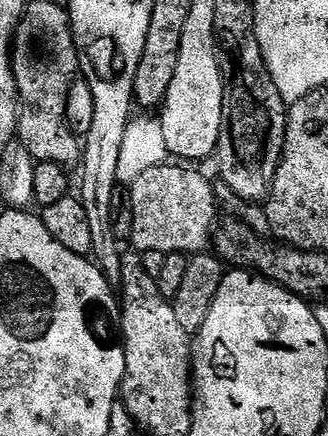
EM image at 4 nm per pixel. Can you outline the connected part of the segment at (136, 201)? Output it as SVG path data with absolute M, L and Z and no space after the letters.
M166 162L160 164L159 166L155 166L151 170L147 170L143 174L139 174L139 178L135 178L131 187L129 188L129 193L131 194L131 210L135 210L135 226L133 227L133 239L131 244L136 251L142 254L150 252L151 250L159 250L160 252L164 252L166 254L171 252L180 252L182 254L201 254L208 249L205 248L208 246L208 244L210 247L211 237L214 235L215 225L218 223L217 196L215 193L213 193L213 188L211 185L209 185L209 180L203 173L192 172L192 170L189 169L192 167L189 166L183 167L185 169L181 169L180 167L182 167L182 165L177 162Z

